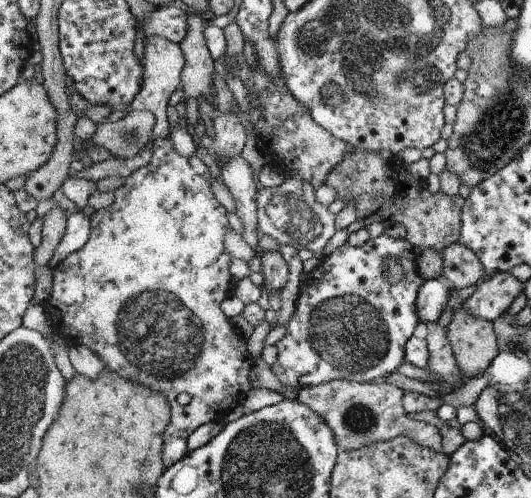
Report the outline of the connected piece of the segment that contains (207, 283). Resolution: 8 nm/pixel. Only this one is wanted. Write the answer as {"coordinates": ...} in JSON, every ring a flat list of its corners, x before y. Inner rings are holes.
{"coordinates":[[170,137,153,139,153,141,153,153,147,166,142,166,133,171,122,186,115,189,113,193,115,200,111,205,94,211,90,216,88,241,54,270,53,296,49,302,44,302,43,306,44,311,50,316,50,326,56,336,64,340,67,338,71,340,72,344,85,345,101,358,105,368,115,370,119,376,123,376,127,380,133,380,133,382,139,382,139,384,145,384,149,388,155,388,157,392,163,390,163,394,167,396,168,403,173,404,173,424,168,424,169,440,164,440,165,464,169,464,169,467,172,467,173,464,179,462,188,454,187,439,189,435,205,422,214,421,217,412,223,412,227,406,231,406,239,398,241,392,250,389,249,375,255,359,250,352,247,352,245,338,241,334,237,334,235,326,229,322,229,318,221,310,221,302,232,295,235,289,235,282,230,273,230,264,233,258,226,251,224,245,227,230,229,230,227,210,215,200,215,196,211,192,209,168,196,155,185,157,178,153],[181,392,187,392,191,396,189,404,181,405,177,403,177,396]]}

